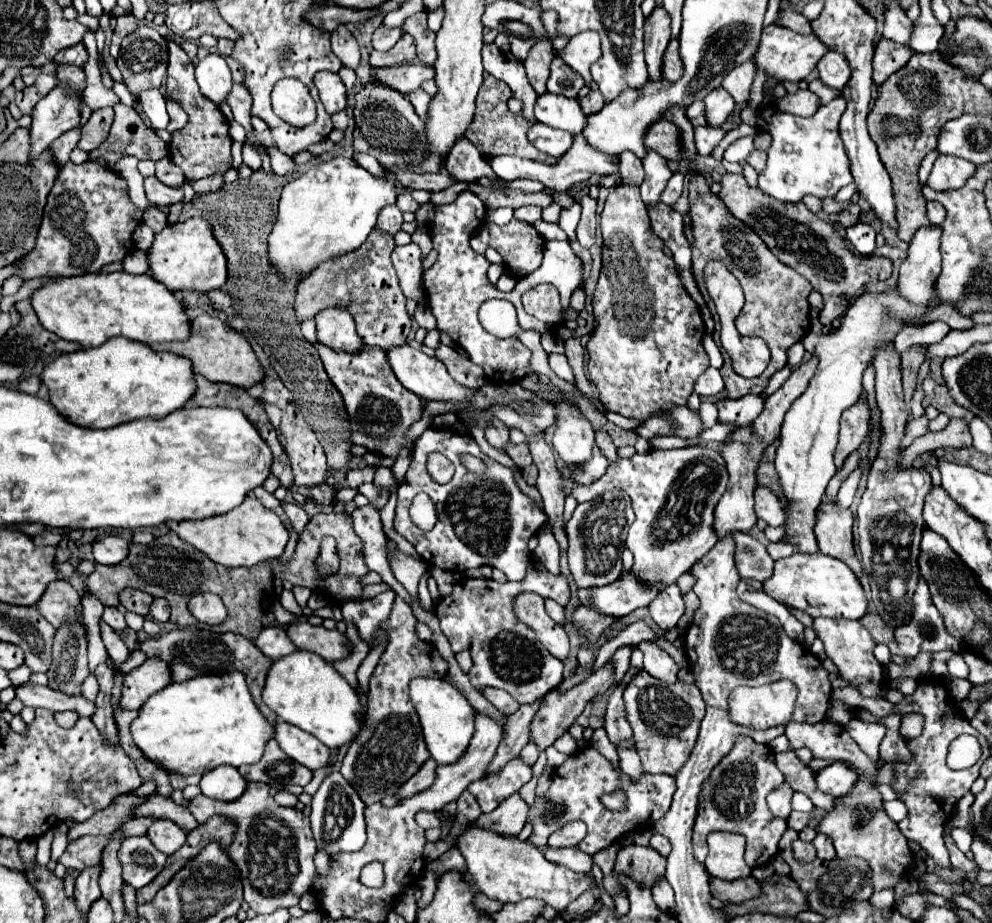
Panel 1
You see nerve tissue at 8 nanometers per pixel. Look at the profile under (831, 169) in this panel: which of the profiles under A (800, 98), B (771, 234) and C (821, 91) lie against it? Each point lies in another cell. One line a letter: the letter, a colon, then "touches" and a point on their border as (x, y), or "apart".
A: touches (794, 114)
B: touches (775, 198)
C: touches (830, 101)

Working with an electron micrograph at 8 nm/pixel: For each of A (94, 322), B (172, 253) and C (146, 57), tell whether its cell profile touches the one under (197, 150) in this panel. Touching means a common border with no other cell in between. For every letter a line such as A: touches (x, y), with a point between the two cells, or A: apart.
A: apart
B: apart
C: touches (167, 59)

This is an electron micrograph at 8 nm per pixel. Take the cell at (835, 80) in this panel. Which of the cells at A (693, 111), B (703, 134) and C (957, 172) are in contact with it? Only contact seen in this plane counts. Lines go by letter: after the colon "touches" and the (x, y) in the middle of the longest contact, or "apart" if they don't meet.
A: apart
B: apart
C: apart

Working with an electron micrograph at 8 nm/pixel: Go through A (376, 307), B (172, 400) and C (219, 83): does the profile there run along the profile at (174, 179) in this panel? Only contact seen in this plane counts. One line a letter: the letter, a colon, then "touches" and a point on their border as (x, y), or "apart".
A: apart
B: apart
C: apart

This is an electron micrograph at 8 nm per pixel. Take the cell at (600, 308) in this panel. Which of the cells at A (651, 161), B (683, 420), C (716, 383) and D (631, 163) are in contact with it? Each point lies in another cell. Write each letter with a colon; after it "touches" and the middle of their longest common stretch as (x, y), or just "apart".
A: touches (641, 198)
B: touches (664, 408)
C: touches (698, 377)
D: touches (630, 182)

